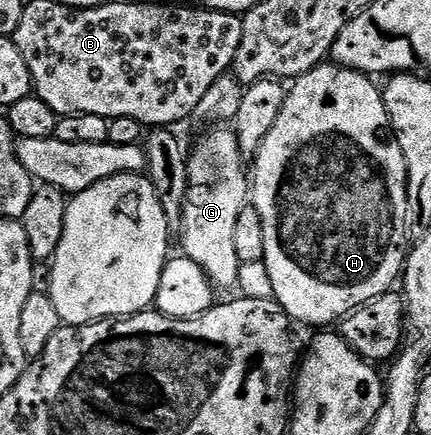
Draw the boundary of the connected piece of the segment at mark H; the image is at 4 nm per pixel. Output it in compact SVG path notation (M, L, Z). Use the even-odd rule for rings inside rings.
M331 61L307 71L291 84L285 94L282 113L278 113L278 121L274 121L274 129L266 133L266 141L257 149L254 162L256 168L250 171L250 203L255 207L258 217L262 219L262 241L266 241L266 253L263 263L270 269L270 285L274 285L274 298L280 304L288 318L297 324L309 323L314 329L324 329L355 311L363 303L385 295L393 286L392 282L401 278L406 258L406 248L410 243L408 226L406 225L406 197L408 196L408 170L406 157L402 157L402 149L388 122L384 96L379 86L375 87L369 76L360 71L351 71L349 67L338 67Z

